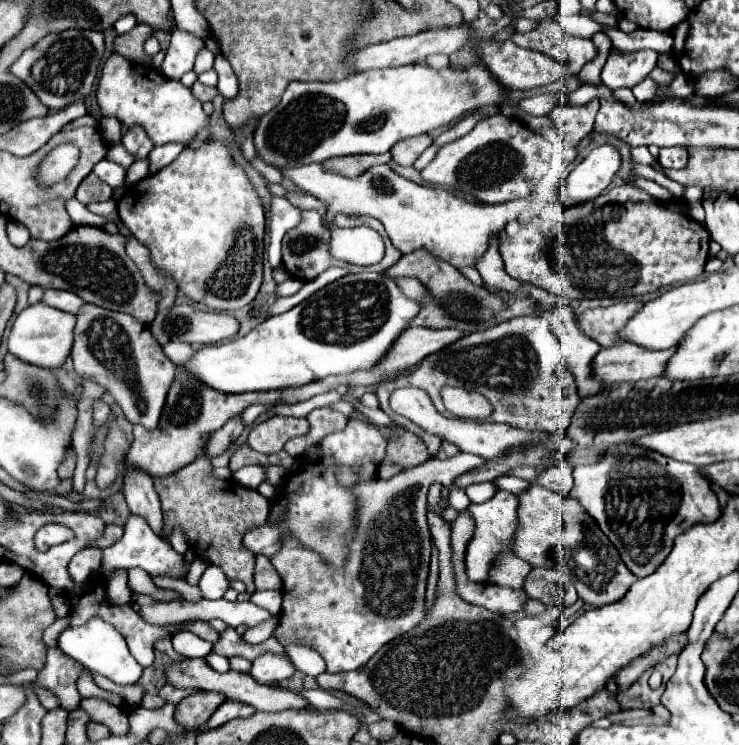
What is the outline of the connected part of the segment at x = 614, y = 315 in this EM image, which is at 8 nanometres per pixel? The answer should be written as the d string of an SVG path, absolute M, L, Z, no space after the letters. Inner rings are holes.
M625 301L605 309L589 309L579 315L579 329L587 337L595 339L601 347L613 347L619 343L619 331L625 323L643 307L643 301Z

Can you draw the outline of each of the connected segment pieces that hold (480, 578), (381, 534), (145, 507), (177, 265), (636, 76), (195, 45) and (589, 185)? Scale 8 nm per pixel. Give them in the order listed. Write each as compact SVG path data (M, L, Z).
M497 491L495 497L491 497L489 501L475 505L471 503L467 509L475 519L475 533L467 545L467 575L471 581L475 583L485 583L489 579L489 569L493 565L493 561L501 555L501 553L511 553L513 549L513 539L515 539L515 529L517 529L517 507L519 507L519 499L513 493L507 491Z
M457 453L449 459L429 459L413 469L399 471L391 479L373 479L355 485L357 527L347 541L349 555L343 567L327 563L319 553L313 553L293 537L285 537L281 549L269 559L283 579L283 609L275 637L281 643L301 643L315 649L327 663L329 673L350 672L363 667L383 645L395 637L415 629L427 615L425 589L431 563L431 533L427 527L427 489L433 483L445 487L477 467L485 459L473 453Z
M123 467L123 495L129 511L145 517L151 529L159 535L163 527L163 512L153 489L153 477L145 471L129 471L129 467Z
M207 141L207 145L197 151L187 147L171 165L127 187L127 193L117 203L117 213L127 229L151 251L155 267L171 275L191 301L203 303L213 311L237 311L255 299L263 273L265 213L251 181L245 171L231 161L223 143Z
M611 47L607 63L601 71L601 83L613 89L635 87L653 71L653 67L657 65L657 59L659 59L659 53L651 49L621 51L617 47Z
M175 29L171 33L171 45L165 53L163 61L163 75L169 79L181 79L187 71L193 69L197 53L205 47L205 41L185 33L181 29Z
M613 145L595 147L565 179L569 199L591 201L613 181L621 167L621 155Z

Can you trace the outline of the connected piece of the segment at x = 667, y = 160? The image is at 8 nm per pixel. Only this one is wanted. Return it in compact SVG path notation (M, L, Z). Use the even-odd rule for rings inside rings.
M663 147L659 157L665 169L683 169L683 165L687 165L687 149L683 147Z

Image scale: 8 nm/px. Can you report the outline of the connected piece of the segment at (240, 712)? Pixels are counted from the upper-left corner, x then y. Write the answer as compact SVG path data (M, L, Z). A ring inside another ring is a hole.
M225 701L215 713L213 717L205 723L205 729L217 729L221 725L225 725L231 719L237 717L249 717L251 713L255 713L255 709L251 709L249 705L239 705L239 701Z

